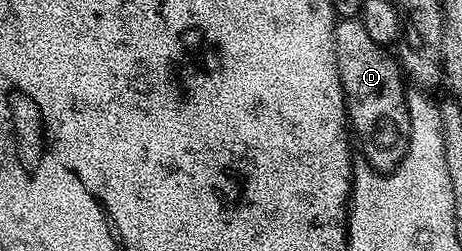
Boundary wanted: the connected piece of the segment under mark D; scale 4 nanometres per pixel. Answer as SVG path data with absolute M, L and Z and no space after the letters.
M359 17L337 21L334 52L344 89L344 105L354 138L360 141L363 161L381 172L394 169L406 156L410 140L410 112L406 78L395 57L385 47L374 44Z

